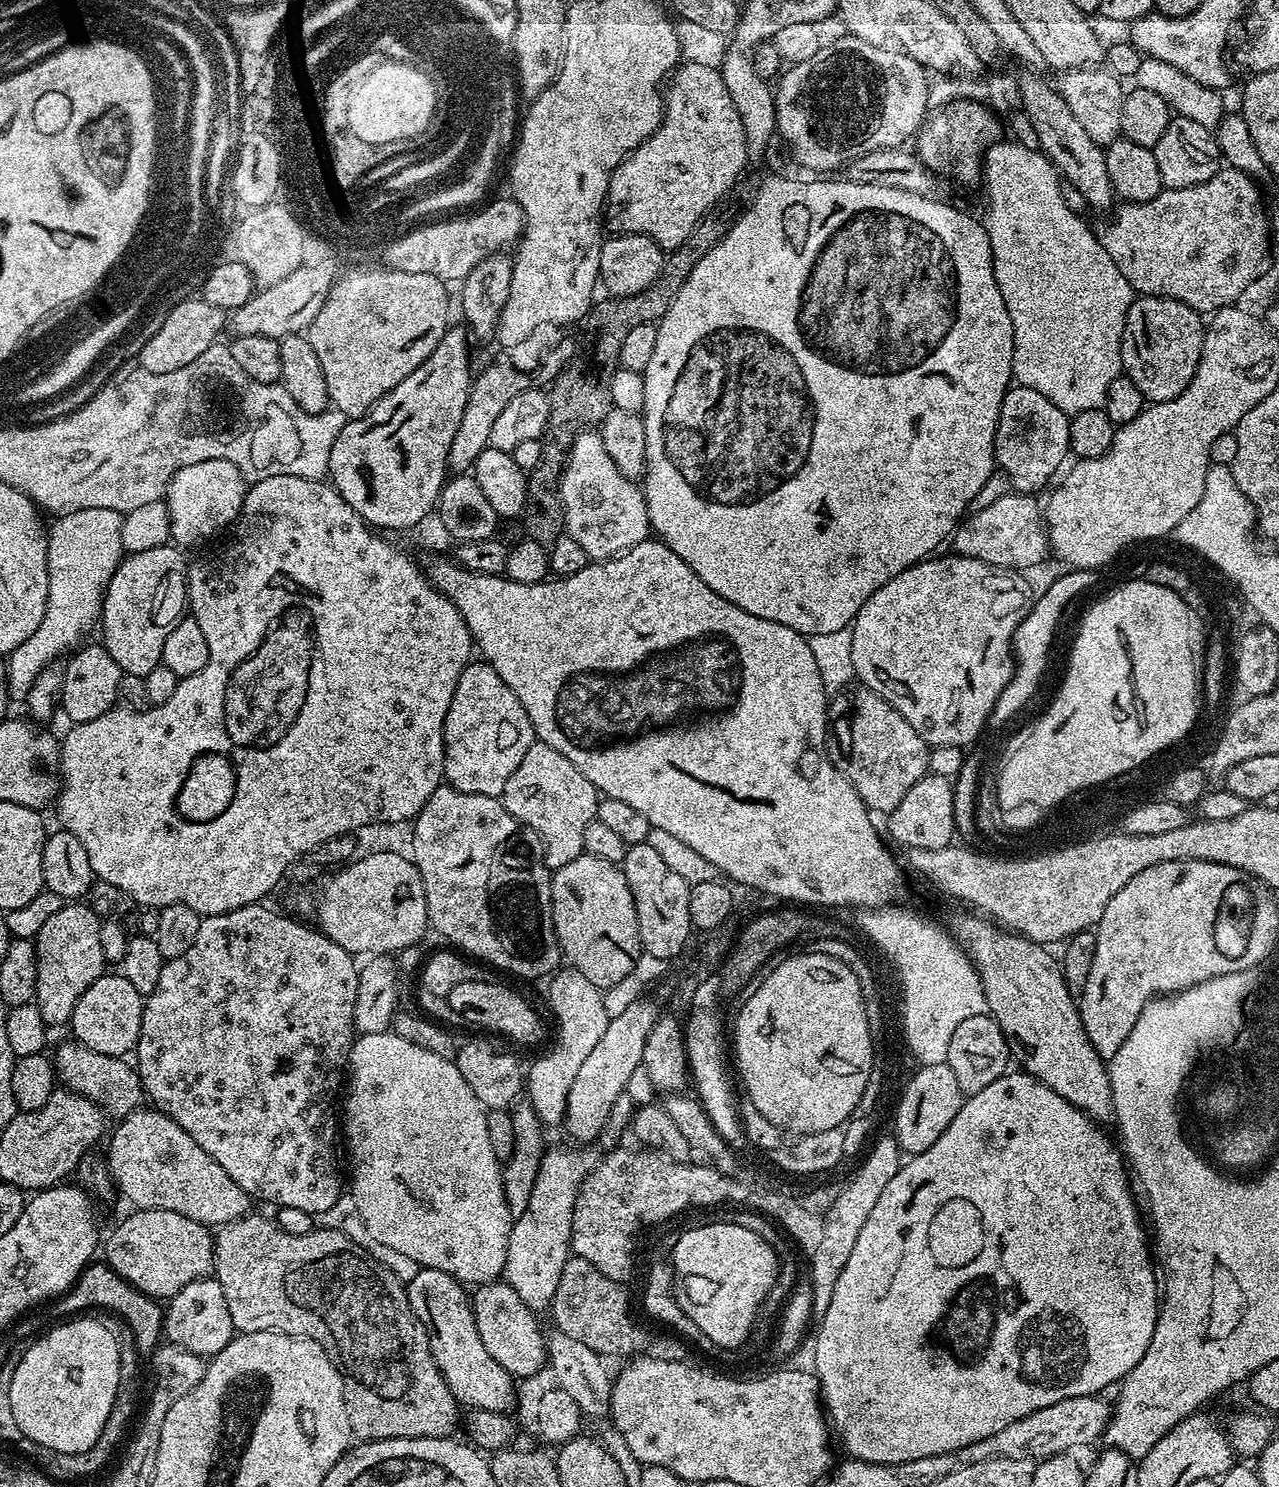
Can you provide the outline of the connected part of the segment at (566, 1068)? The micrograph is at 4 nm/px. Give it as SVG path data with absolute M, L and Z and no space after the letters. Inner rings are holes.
M561 967L548 982L548 1004L556 1015L556 1045L526 1068L526 1100L544 1126L565 1123L568 1095L574 1086L574 1078L578 1078L582 1062L586 1062L594 1046L598 1046L598 1038L606 1034L610 1019L610 1011L604 1005L605 993L596 988L594 982L590 982L590 978L586 978L586 974L577 968Z

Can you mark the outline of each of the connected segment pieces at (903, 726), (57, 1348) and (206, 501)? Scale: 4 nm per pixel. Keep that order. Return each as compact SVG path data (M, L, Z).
M863 686L857 689L857 692L842 693L840 700L833 699L830 712L836 717L847 708L852 711L852 753L848 756L846 775L868 809L873 813L887 814L906 798L910 786L928 772L930 745L881 696Z
M88 1318L69 1319L72 1320L69 1324L50 1329L41 1340L33 1339L33 1344L20 1352L14 1379L10 1382L10 1407L14 1410L14 1418L24 1440L33 1440L50 1450L66 1454L95 1449L98 1434L102 1434L106 1418L110 1418L122 1379L118 1342L111 1327L107 1323L84 1319Z
M207 460L194 462L194 466L182 466L182 470L172 475L166 493L168 517L172 523L171 539L180 546L200 544L218 535L224 527L225 531L240 515L245 491L244 475L234 462Z

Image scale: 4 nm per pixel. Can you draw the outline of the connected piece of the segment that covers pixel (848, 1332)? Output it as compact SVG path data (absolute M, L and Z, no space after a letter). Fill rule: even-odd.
M1012 1070L999 1076L994 1082L990 1082L990 1086L986 1086L986 1090L967 1097L964 1105L958 1110L954 1122L950 1122L950 1126L946 1126L942 1138L938 1138L938 1142L934 1142L934 1146L930 1146L930 1150L911 1157L898 1170L898 1174L894 1174L894 1178L890 1178L886 1190L882 1190L882 1198L878 1198L878 1203L874 1206L870 1218L866 1218L866 1226L862 1226L862 1234L858 1234L858 1242L850 1253L846 1266L842 1266L842 1274L838 1274L838 1286L834 1286L834 1298L830 1298L830 1310L826 1310L826 1314L819 1321L820 1333L816 1336L814 1375L820 1381L822 1404L835 1435L836 1432L840 1435L840 1440L844 1443L844 1448L848 1451L847 1455L851 1459L865 1460L875 1464L897 1464L898 1462L910 1462L914 1458L930 1458L930 1454L956 1452L962 1446L970 1446L970 1442L978 1442L982 1438L990 1438L994 1434L998 1434L998 1430L1010 1426L1010 1422L1018 1422L1018 1418L1026 1418L1030 1414L1034 1414L1034 1410L1042 1410L1042 1406L1054 1406L1054 1402L1062 1402L1066 1398L1094 1396L1103 1393L1105 1391L1103 1388L1108 1388L1111 1384L1112 1387L1119 1385L1124 1376L1130 1374L1130 1370L1134 1370L1134 1366L1138 1366L1142 1354L1146 1354L1146 1346L1150 1346L1150 1342L1154 1338L1156 1313L1162 1296L1158 1291L1158 1280L1156 1284L1156 1272L1152 1269L1152 1256L1148 1253L1148 1236L1144 1233L1144 1224L1140 1221L1140 1212L1136 1209L1132 1188L1128 1185L1130 1172L1126 1167L1125 1153L1118 1147L1117 1141L1115 1139L1112 1141L1100 1128L1103 1127L1097 1121L1087 1116L1082 1109L1076 1108L1066 1098L1062 1098L1062 1094L1050 1090L1050 1086L1034 1079L1023 1070Z

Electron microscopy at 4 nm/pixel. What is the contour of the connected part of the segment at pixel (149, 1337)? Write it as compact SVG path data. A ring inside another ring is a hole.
M107 1262L89 1264L75 1284L55 1304L60 1312L72 1312L68 1314L84 1314L87 1313L84 1312L87 1308L105 1308L106 1311L113 1312L132 1332L137 1353L141 1357L151 1357L152 1352L162 1343L165 1309L161 1301L138 1291L129 1280L122 1279Z

